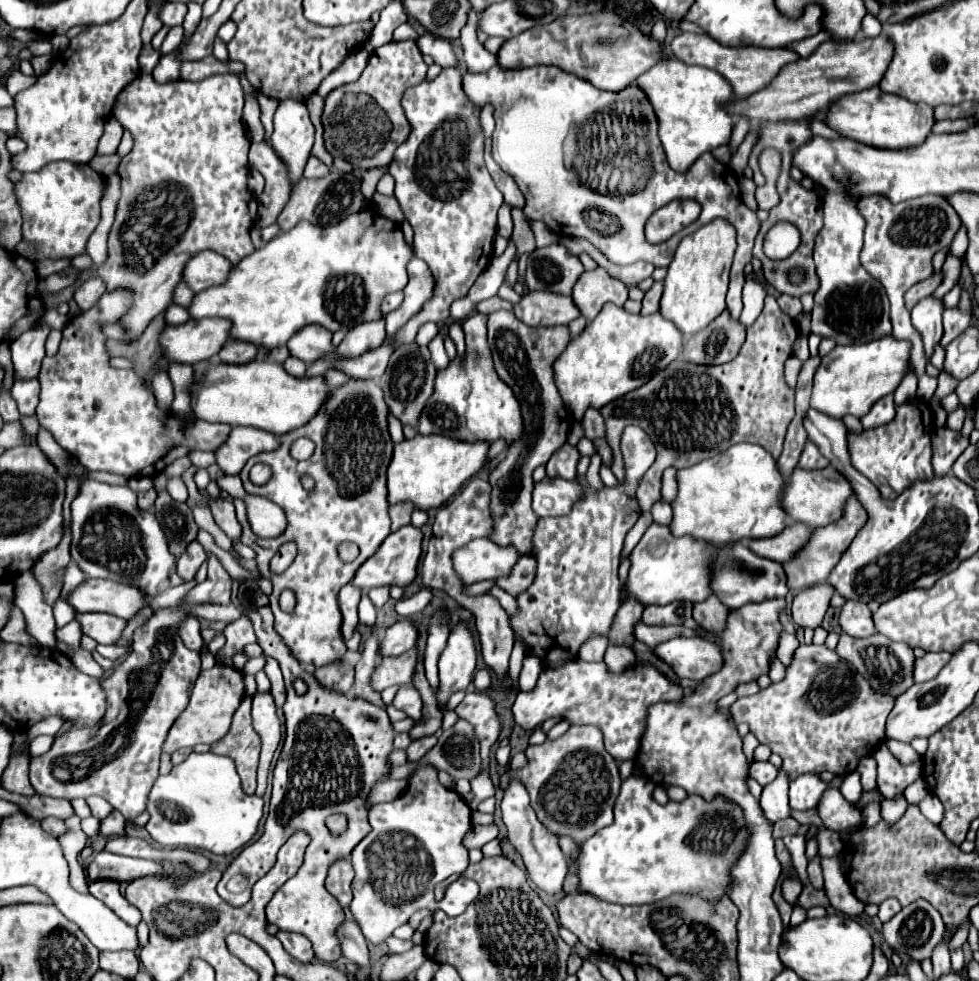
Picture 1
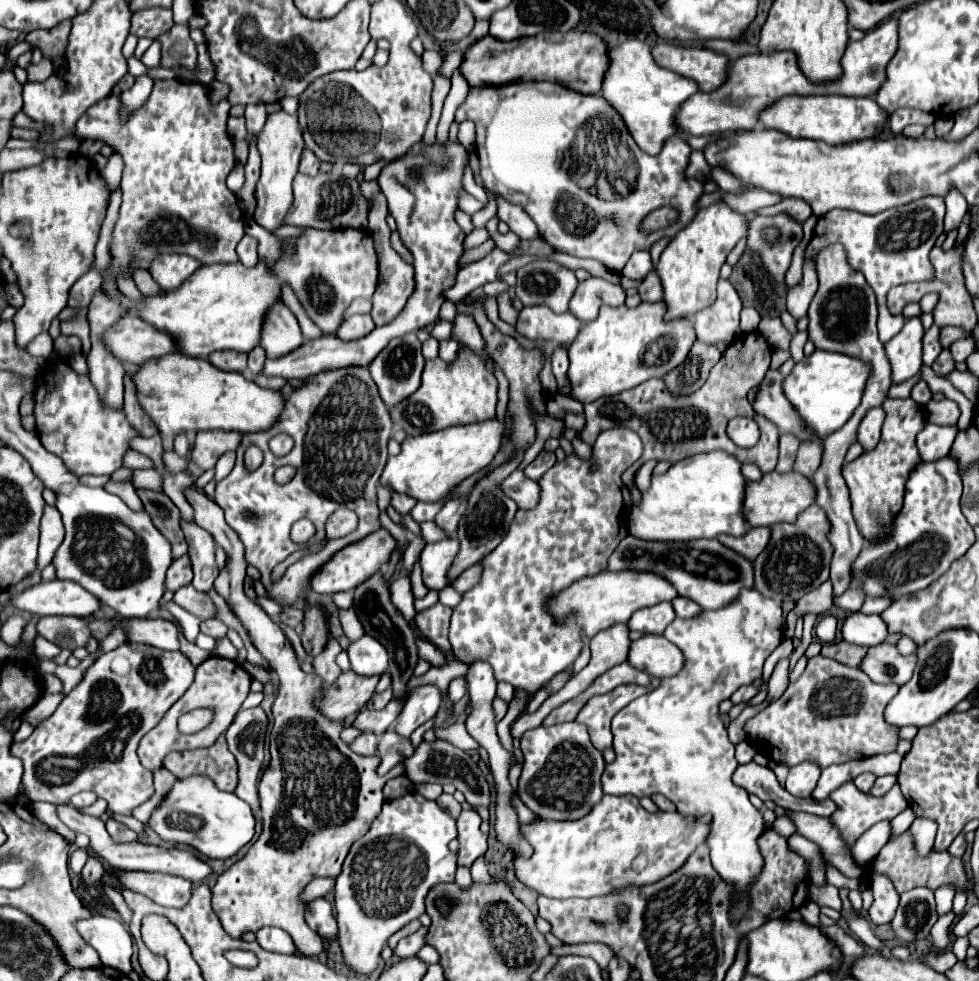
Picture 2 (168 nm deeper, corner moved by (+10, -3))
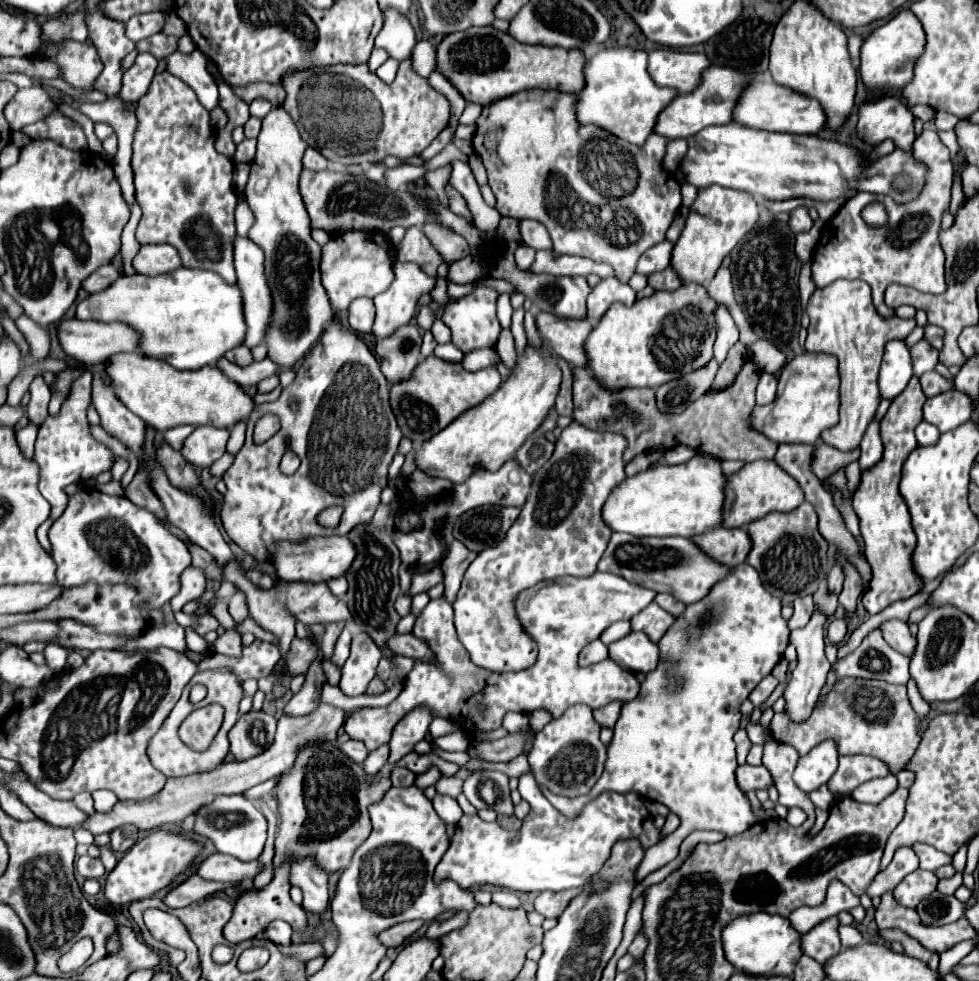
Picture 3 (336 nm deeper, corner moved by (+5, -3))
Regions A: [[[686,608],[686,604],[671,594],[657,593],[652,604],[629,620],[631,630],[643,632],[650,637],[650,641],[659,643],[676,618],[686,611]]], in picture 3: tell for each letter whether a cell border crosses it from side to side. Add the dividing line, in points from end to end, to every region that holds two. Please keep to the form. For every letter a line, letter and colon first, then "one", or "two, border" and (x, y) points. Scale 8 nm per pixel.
A: two, border (653, 602), (665, 609), (676, 617)

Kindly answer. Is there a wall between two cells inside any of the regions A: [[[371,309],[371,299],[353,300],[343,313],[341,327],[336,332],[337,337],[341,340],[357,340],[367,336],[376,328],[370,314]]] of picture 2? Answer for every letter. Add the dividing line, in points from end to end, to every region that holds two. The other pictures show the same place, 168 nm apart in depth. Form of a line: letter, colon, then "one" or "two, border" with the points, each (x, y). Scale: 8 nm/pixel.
A: two, border (369, 313), (355, 313), (342, 321)

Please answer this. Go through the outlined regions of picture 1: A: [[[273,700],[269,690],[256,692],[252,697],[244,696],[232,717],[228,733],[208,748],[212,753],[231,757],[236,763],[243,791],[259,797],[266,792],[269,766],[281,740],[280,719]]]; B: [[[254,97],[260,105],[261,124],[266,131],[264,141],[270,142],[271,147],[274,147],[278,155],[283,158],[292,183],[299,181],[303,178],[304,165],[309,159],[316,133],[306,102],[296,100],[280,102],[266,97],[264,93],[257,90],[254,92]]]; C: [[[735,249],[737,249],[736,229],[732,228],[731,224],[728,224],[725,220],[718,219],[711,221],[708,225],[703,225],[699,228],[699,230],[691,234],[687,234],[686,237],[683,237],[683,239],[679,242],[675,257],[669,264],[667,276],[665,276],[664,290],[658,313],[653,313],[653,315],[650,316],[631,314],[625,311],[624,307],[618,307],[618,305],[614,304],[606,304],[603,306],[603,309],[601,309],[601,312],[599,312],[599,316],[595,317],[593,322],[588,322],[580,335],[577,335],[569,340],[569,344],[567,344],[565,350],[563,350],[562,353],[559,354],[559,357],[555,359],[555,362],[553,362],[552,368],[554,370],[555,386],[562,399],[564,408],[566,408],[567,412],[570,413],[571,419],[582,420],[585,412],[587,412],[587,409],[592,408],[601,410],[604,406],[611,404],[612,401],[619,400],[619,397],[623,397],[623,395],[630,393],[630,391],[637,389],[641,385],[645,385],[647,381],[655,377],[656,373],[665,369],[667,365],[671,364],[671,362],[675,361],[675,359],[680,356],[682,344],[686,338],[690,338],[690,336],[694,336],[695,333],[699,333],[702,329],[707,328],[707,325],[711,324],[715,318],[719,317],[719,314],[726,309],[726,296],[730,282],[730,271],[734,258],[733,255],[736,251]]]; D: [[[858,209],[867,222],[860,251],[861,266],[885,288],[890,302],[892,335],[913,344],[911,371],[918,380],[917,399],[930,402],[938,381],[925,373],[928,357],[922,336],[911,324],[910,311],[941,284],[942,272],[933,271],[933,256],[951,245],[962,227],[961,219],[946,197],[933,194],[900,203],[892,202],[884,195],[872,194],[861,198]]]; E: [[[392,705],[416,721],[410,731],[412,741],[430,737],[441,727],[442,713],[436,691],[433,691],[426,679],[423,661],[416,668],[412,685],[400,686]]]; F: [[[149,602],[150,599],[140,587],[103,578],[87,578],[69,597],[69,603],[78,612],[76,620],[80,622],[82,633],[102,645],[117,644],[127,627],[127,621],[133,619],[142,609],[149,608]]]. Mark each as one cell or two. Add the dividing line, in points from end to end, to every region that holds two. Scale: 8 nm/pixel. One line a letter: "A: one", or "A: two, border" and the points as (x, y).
A: two, border (251, 697), (251, 723), (261, 743), (255, 772), (254, 792)
B: two, border (280, 102), (274, 110), (272, 118), (273, 127), (268, 140)
C: two, border (658, 312), (668, 318), (685, 338)
D: two, border (933, 271), (929, 276), (916, 282), (904, 294), (904, 307), (909, 312)
E: two, border (412, 685), (418, 690), (422, 701), (422, 717), (416, 722)
F: two, border (78, 614), (91, 611), (107, 612), (127, 620)

